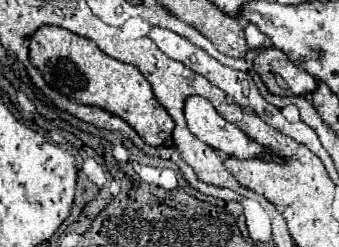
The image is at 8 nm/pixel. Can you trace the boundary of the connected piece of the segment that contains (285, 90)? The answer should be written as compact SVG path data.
M275 47L261 49L253 61L253 69L265 83L267 91L279 97L303 97L317 89L317 81L307 71L295 67L287 55Z

